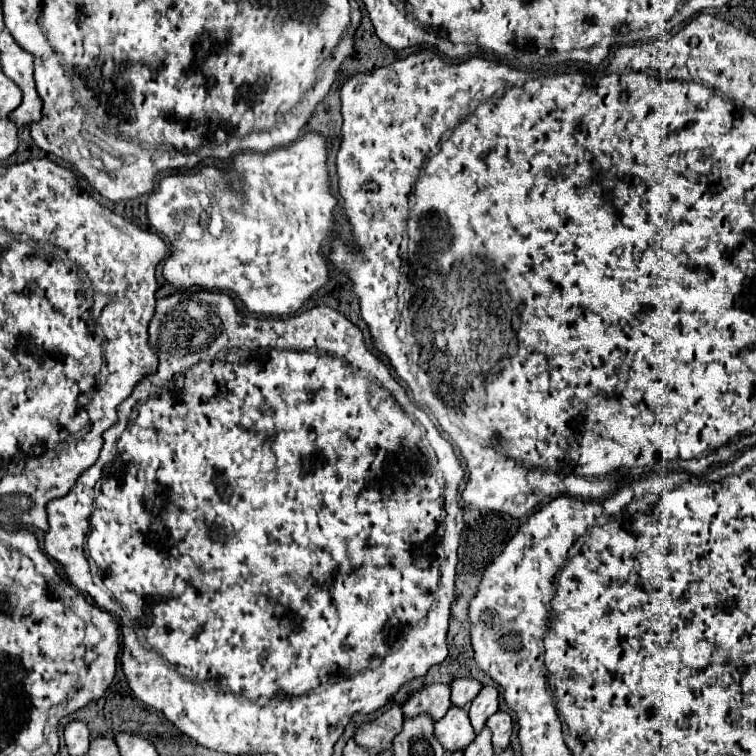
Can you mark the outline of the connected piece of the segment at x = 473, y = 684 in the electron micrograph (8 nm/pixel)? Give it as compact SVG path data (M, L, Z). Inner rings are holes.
M453 679L451 681L451 705L453 707L465 707L469 705L477 693L481 691L481 683L475 679Z

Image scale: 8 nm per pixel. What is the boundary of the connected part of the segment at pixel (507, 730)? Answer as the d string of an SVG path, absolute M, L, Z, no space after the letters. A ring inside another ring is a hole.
M497 711L495 715L489 717L487 727L493 731L493 751L495 755L499 755L509 745L513 733L513 719L505 711Z

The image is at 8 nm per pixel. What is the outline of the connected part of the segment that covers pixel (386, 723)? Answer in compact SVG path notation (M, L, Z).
M393 705L373 723L361 725L359 731L355 733L355 743L375 755L383 751L393 751L393 739L401 731L401 725L403 725L401 707Z

